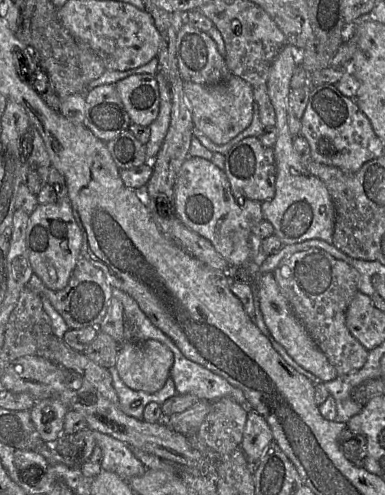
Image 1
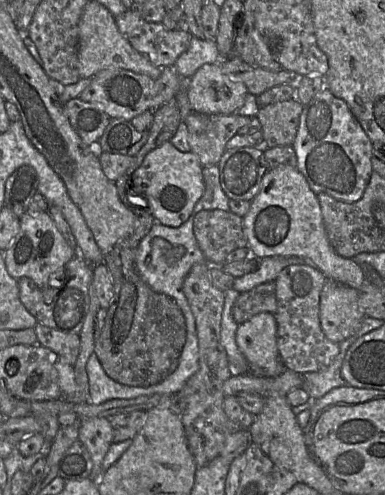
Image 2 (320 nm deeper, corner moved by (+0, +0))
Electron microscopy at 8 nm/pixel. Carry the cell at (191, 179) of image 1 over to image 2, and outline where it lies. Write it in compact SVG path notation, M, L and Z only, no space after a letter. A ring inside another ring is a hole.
M170 141L148 153L131 179L146 195L148 209L152 208L156 222L169 227L177 228L187 222L205 191L203 166L198 156L191 151L179 151Z

